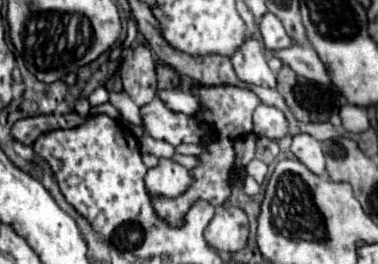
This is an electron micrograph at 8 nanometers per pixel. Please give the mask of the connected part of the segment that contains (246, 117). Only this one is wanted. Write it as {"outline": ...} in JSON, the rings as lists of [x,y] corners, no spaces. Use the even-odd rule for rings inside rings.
{"outline":[[[197,85],[197,87],[193,87],[193,95],[203,103],[203,111],[197,113],[197,119],[207,123],[209,127],[213,127],[213,137],[205,143],[205,151],[201,155],[197,155],[199,165],[189,171],[193,181],[185,193],[181,193],[175,199],[151,195],[151,203],[153,203],[157,217],[167,221],[171,227],[181,227],[187,211],[199,199],[209,201],[211,205],[227,203],[227,199],[231,197],[231,189],[233,189],[235,141],[253,131],[253,111],[255,111],[255,107],[261,105],[261,99],[251,89],[235,87],[235,85],[211,85],[211,87]]]}

